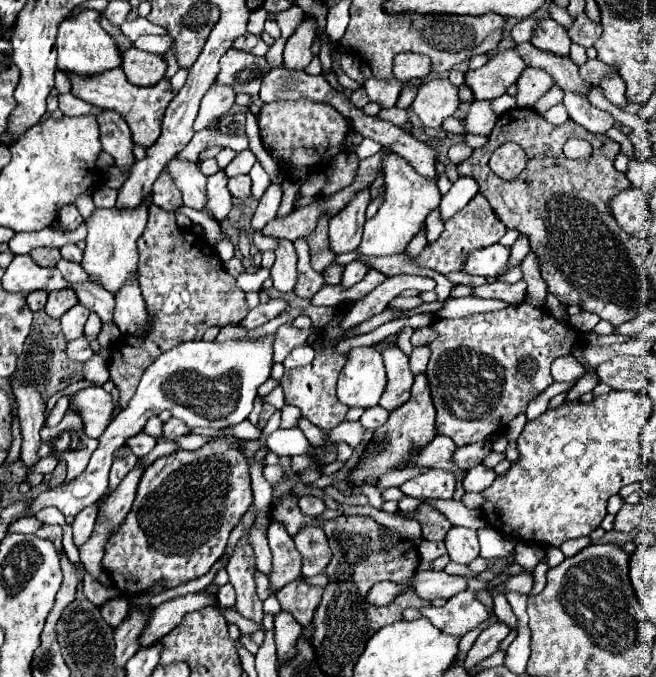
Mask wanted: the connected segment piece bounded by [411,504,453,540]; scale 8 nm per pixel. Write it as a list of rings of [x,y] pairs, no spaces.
[[[421,504],[419,512],[411,514],[411,516],[421,522],[425,540],[443,540],[445,534],[449,532],[449,528],[453,526],[439,510],[431,508],[429,504]]]

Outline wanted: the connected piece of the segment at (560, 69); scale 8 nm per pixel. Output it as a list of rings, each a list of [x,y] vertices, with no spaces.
[[[515,44],[515,48],[519,48],[519,54],[523,60],[527,60],[529,66],[547,70],[555,84],[559,84],[563,90],[573,90],[583,96],[589,92],[591,86],[579,78],[579,68],[567,56],[551,56],[549,52],[539,52],[539,48],[533,44]]]

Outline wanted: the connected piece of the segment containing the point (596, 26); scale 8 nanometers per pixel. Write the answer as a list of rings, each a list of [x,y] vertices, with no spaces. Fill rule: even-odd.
[[[581,14],[575,18],[575,24],[573,28],[567,30],[569,32],[569,38],[585,48],[593,46],[593,42],[601,36],[601,24],[599,22],[593,22],[587,18],[587,14]]]

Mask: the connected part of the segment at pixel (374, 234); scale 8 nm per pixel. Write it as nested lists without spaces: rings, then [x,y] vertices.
[[[387,152],[383,156],[383,170],[385,170],[385,186],[387,186],[387,196],[379,212],[365,222],[363,230],[363,242],[359,246],[359,252],[365,256],[393,256],[405,252],[407,244],[411,238],[419,232],[419,224],[425,222],[427,214],[439,206],[441,194],[437,190],[435,180],[427,180],[419,176],[399,154]]]

